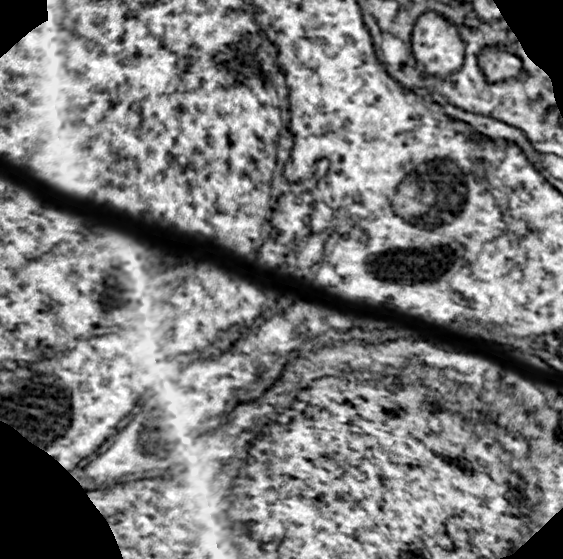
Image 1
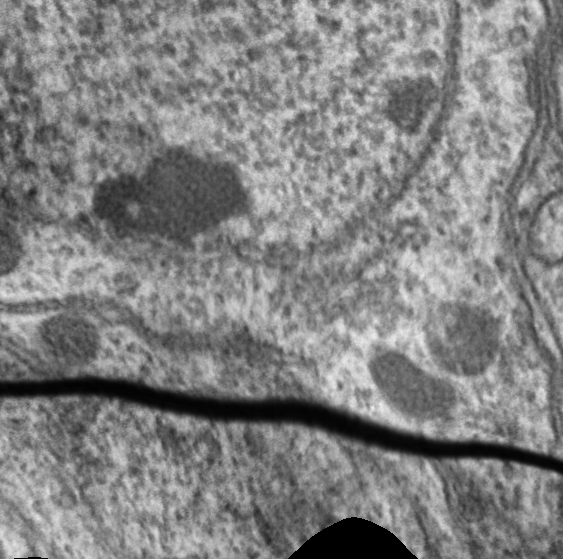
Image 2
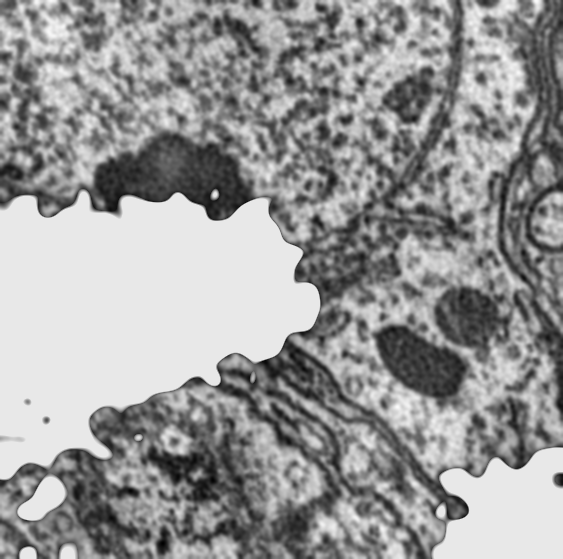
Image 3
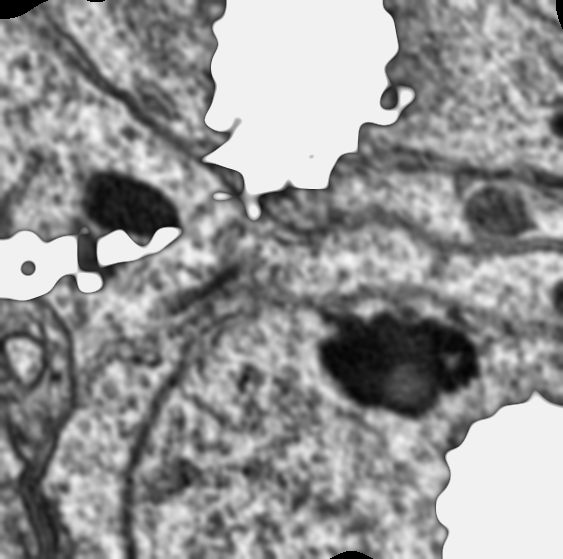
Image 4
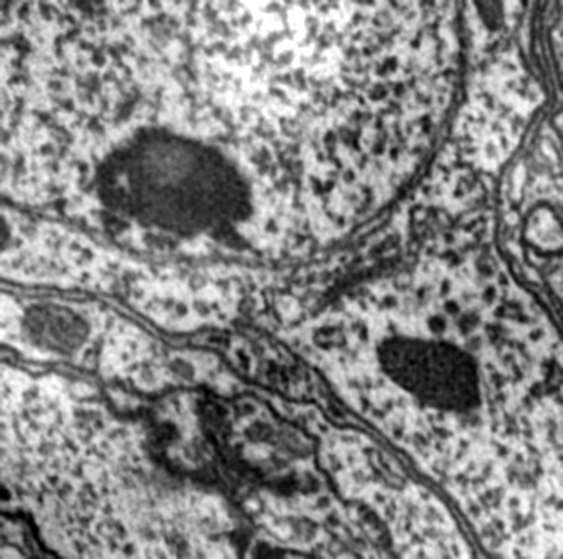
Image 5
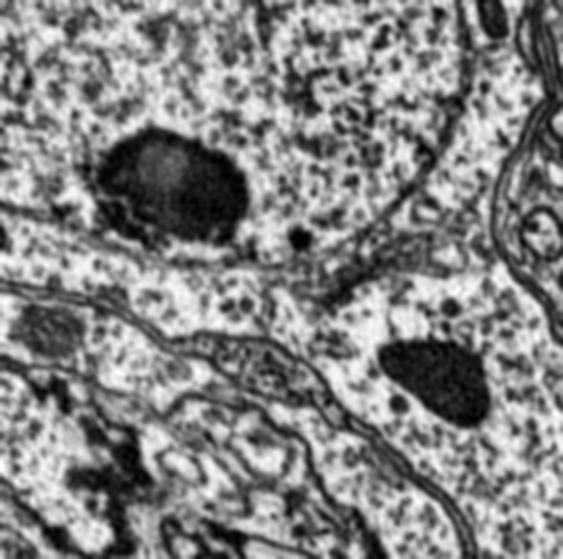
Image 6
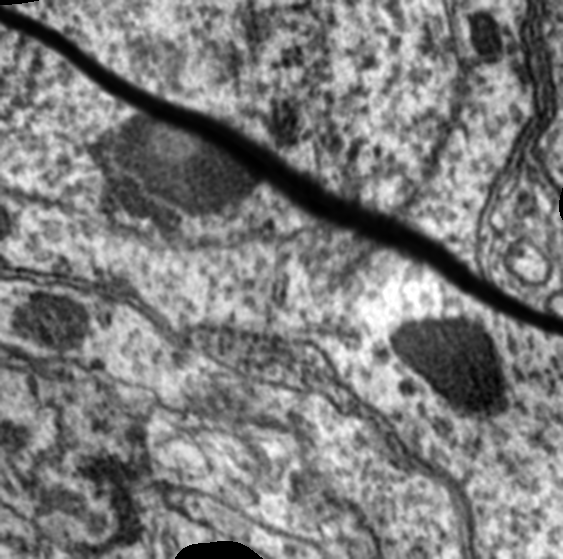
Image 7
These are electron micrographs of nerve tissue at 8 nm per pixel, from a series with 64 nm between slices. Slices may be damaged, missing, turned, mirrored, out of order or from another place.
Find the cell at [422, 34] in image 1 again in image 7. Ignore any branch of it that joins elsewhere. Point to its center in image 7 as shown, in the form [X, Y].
[529, 264]

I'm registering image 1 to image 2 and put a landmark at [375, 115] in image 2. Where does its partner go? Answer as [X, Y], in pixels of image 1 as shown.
[226, 94]

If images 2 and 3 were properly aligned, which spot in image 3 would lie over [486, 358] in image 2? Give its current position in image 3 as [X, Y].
[490, 332]

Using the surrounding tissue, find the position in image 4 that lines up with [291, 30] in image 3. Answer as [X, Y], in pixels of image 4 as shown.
[297, 529]

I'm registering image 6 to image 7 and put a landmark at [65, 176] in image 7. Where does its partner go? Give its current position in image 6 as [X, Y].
[55, 194]

